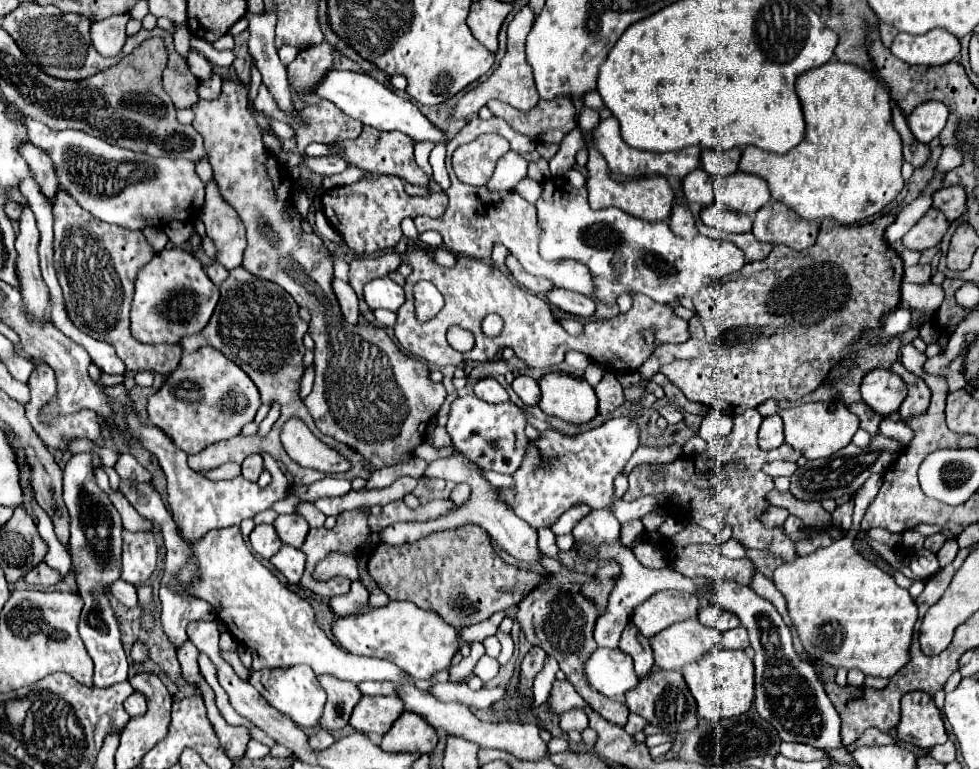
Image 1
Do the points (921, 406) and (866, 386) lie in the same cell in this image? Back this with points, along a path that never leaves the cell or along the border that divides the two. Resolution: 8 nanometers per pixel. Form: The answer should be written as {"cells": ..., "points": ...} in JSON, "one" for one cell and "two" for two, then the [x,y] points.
{"cells":"two","points":[[891,370],[903,379],[908,391],[907,398],[903,401],[899,412]]}

